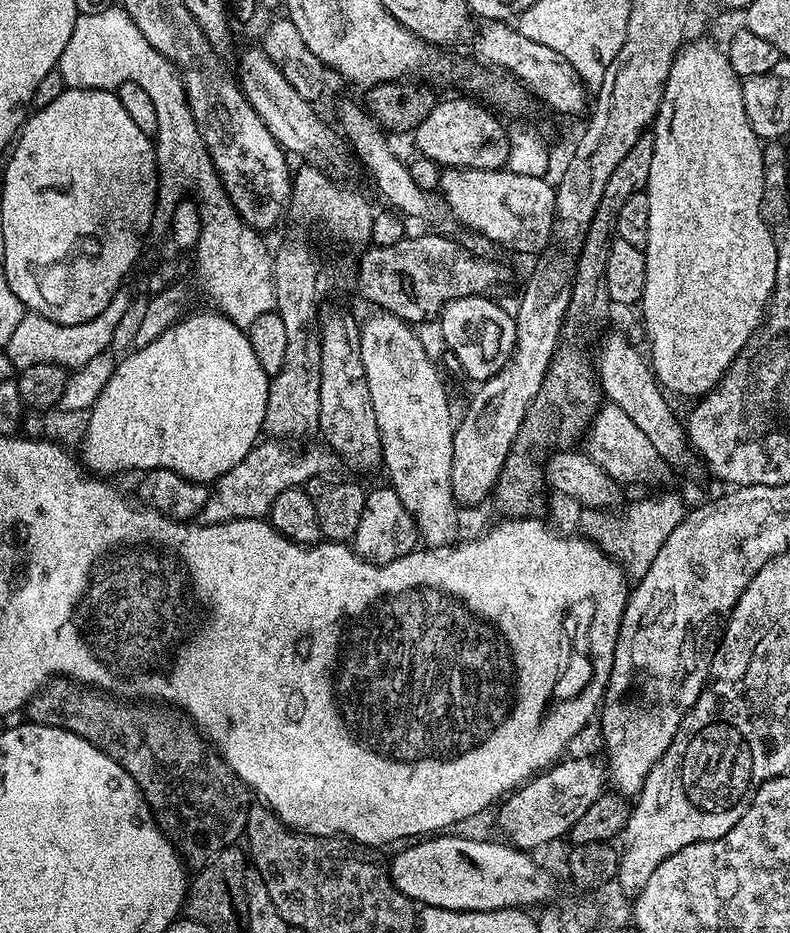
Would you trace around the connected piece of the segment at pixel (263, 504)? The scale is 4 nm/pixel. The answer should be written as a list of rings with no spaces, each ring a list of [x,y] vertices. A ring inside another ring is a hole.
[[[268,438],[257,443],[256,447],[250,450],[250,454],[246,454],[246,458],[238,462],[238,466],[234,466],[234,470],[222,474],[219,480],[215,481],[214,487],[209,491],[206,506],[198,513],[199,519],[205,524],[225,524],[231,520],[259,520],[269,515],[272,500],[279,492],[287,488],[307,485],[309,480],[321,474],[335,473],[332,471],[335,470],[336,464],[338,465],[338,457],[331,448],[327,446],[320,447],[321,449],[308,448],[305,452],[295,452],[292,448],[295,447],[275,438]]]

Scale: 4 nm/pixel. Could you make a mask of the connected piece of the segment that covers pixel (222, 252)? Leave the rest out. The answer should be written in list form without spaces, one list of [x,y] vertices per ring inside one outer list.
[[[113,6],[98,14],[77,15],[74,30],[70,34],[70,42],[66,42],[66,50],[62,50],[62,58],[58,65],[60,77],[69,88],[107,88],[115,90],[122,84],[133,84],[146,90],[146,95],[154,102],[154,111],[158,114],[158,130],[154,137],[156,149],[156,203],[165,208],[168,214],[175,212],[176,205],[185,199],[184,183],[192,180],[196,187],[194,193],[200,211],[200,237],[196,239],[196,276],[204,287],[204,292],[213,300],[215,307],[237,326],[247,329],[262,314],[273,311],[276,307],[274,282],[272,281],[273,257],[268,256],[268,248],[260,241],[261,233],[251,228],[236,213],[236,207],[224,193],[224,183],[212,165],[204,140],[200,137],[200,127],[196,124],[194,114],[188,105],[188,95],[184,93],[184,83],[180,81],[180,72],[172,61],[166,59],[138,30],[138,26],[130,18],[123,7]]]

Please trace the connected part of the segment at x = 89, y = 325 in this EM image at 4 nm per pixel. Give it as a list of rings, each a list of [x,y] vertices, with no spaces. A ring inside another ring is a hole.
[[[121,290],[114,294],[112,301],[98,314],[98,318],[90,318],[90,322],[78,322],[77,324],[59,324],[45,316],[26,314],[14,330],[14,338],[6,346],[8,361],[13,369],[23,370],[35,364],[57,364],[69,370],[75,370],[86,366],[90,358],[98,358],[105,355],[112,347],[114,330],[118,330],[118,322],[122,322],[122,314],[133,302],[131,295]]]

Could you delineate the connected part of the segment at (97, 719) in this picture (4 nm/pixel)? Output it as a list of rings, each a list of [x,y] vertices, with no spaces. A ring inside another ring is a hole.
[[[52,682],[28,701],[27,719],[34,724],[54,726],[72,732],[78,738],[86,738],[86,742],[93,744],[99,752],[114,758],[114,762],[118,762],[118,766],[122,766],[122,770],[130,774],[130,778],[134,778],[156,824],[176,849],[181,861],[192,870],[206,867],[222,849],[233,847],[239,841],[236,839],[245,835],[250,807],[245,785],[228,771],[228,765],[219,755],[210,751],[205,737],[197,731],[193,721],[183,711],[172,706],[131,708],[128,704],[119,704],[104,696],[107,695],[81,690],[70,682]]]

